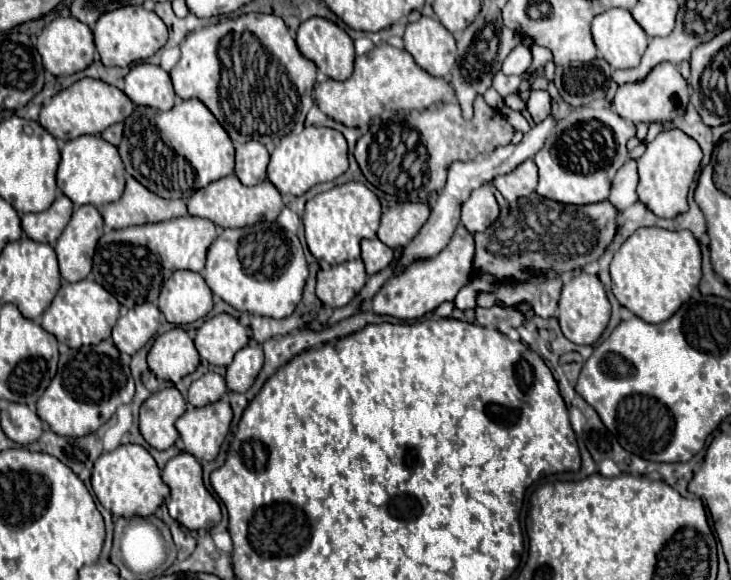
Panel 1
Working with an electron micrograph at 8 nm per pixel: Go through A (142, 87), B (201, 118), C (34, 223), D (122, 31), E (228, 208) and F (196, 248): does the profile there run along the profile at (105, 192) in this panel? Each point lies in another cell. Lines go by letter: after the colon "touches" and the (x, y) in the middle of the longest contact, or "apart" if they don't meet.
A: apart
B: touches (121, 161)
C: touches (68, 198)
D: apart
E: apart
F: apart

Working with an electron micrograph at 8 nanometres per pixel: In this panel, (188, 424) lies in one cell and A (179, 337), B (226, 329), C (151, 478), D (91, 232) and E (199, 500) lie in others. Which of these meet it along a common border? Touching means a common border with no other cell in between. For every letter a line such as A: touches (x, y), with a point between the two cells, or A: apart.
A: apart
B: apart
C: apart
D: apart
E: touches (194, 456)

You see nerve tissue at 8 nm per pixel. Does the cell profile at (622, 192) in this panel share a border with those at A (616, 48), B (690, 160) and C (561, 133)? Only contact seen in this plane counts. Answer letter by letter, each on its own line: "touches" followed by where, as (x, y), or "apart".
A: apart
B: touches (638, 179)
C: touches (614, 177)

